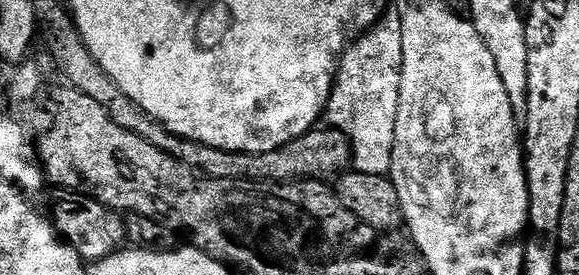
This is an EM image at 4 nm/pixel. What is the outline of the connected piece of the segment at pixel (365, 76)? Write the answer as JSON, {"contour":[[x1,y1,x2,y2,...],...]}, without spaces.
{"contour":[[378,23,362,32,341,54,333,88,325,102,324,120,349,140,352,168,367,175,386,176,391,167,400,67,400,28,393,23]]}

